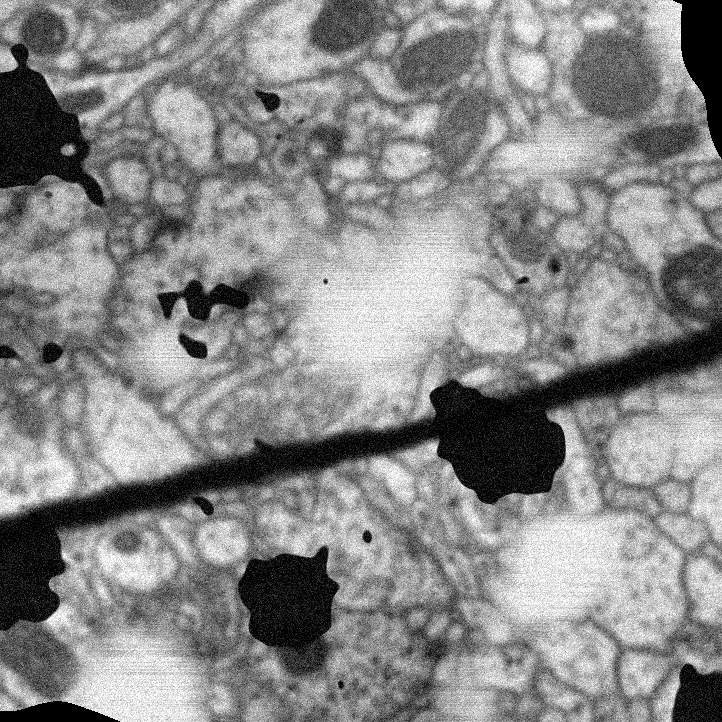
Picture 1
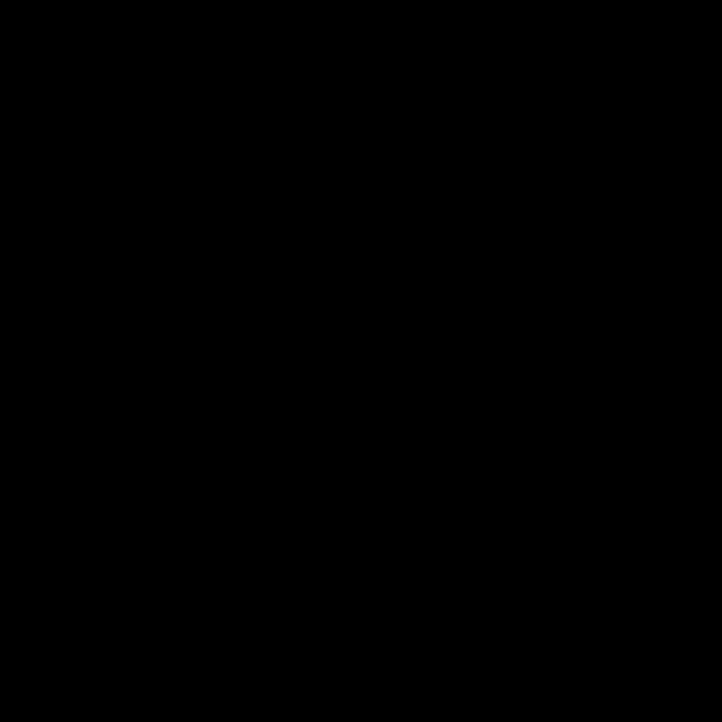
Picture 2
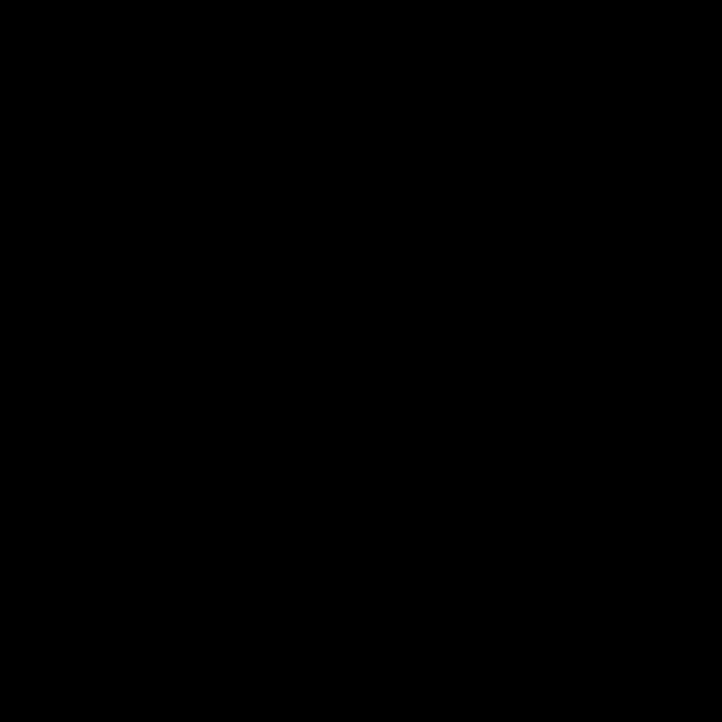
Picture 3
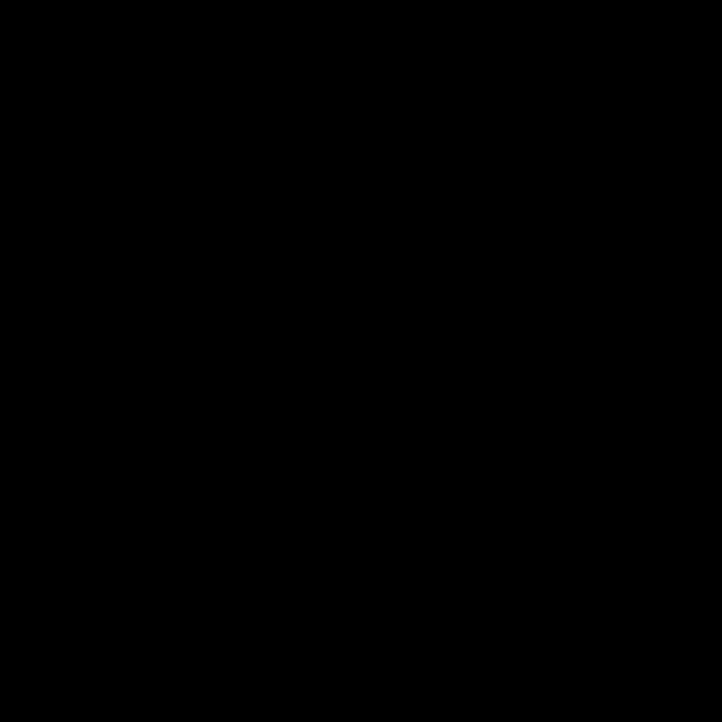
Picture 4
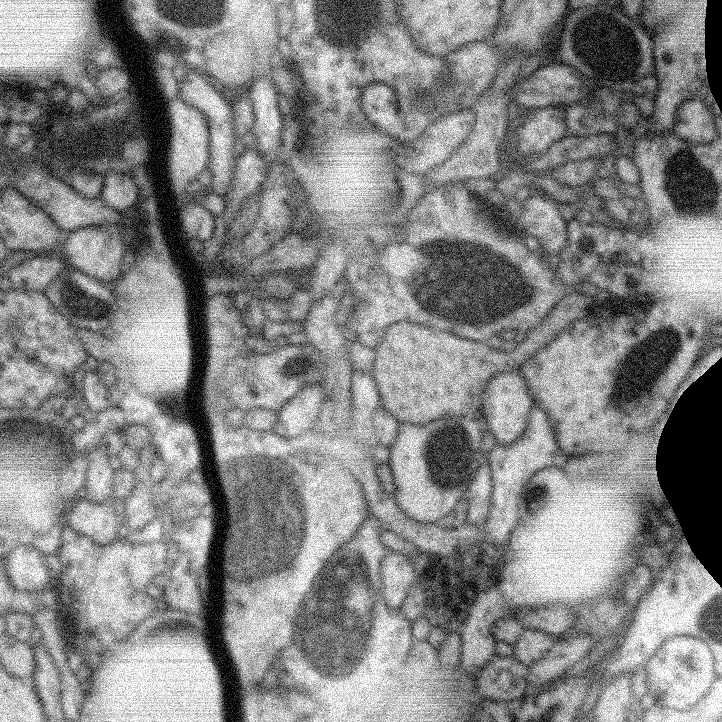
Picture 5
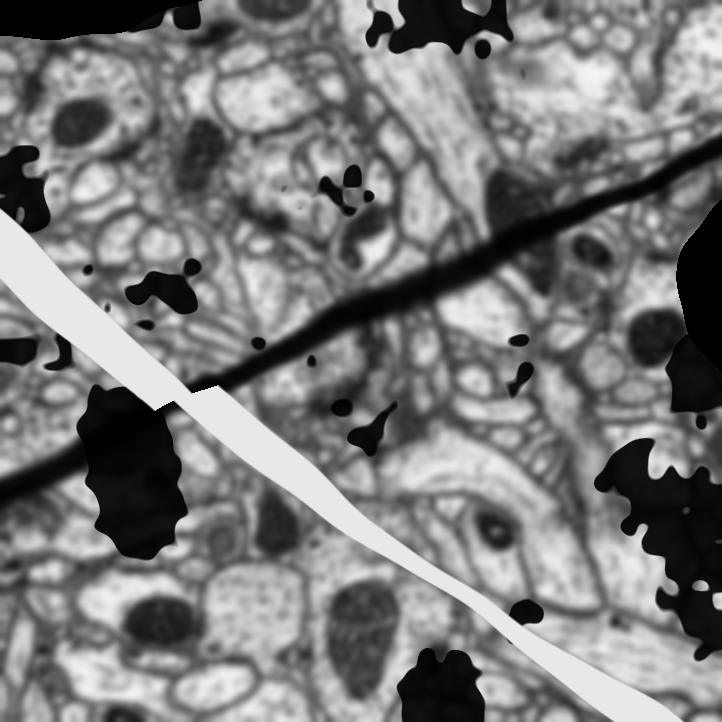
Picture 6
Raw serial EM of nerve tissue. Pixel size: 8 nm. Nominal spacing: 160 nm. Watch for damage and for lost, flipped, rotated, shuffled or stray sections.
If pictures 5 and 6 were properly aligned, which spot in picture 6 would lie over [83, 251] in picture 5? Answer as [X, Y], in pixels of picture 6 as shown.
[417, 251]

